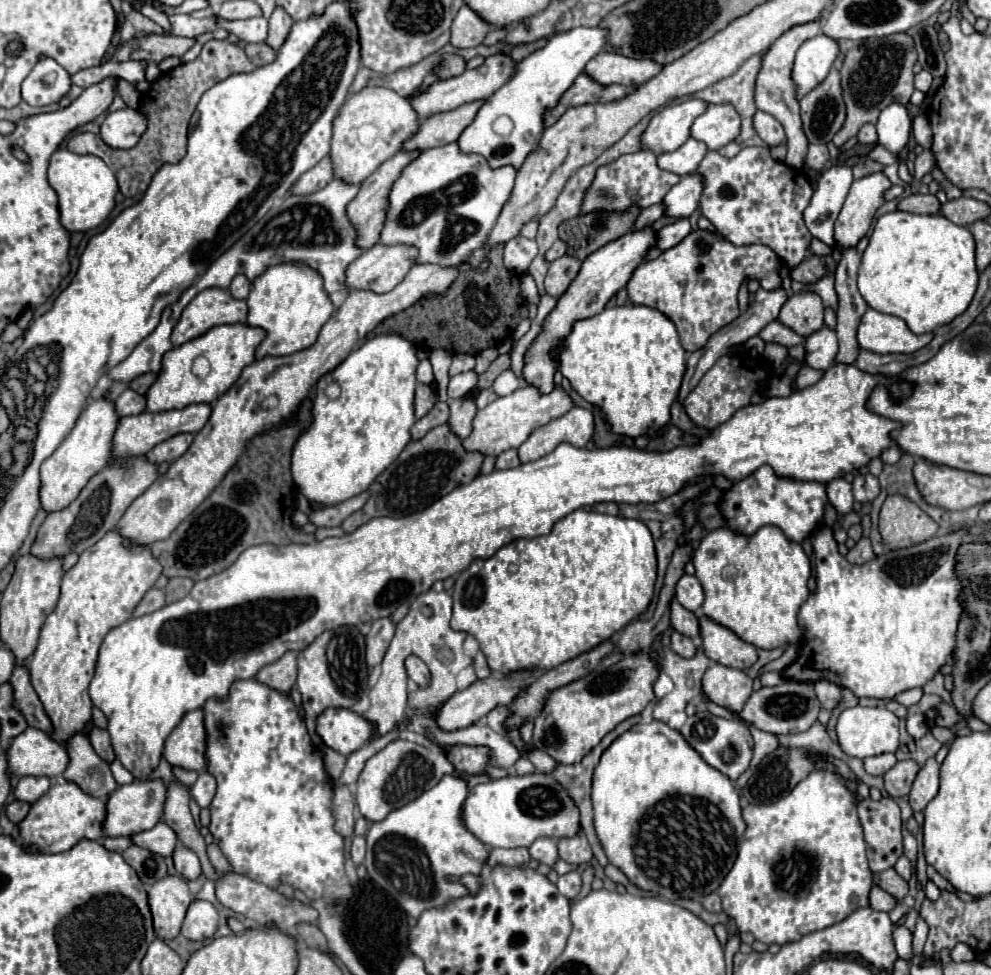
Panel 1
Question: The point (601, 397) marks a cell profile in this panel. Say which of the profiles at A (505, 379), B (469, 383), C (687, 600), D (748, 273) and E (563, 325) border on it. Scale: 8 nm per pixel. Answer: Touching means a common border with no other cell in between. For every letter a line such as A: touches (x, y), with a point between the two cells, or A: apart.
A: apart
B: apart
C: apart
D: touches (667, 317)
E: touches (570, 331)

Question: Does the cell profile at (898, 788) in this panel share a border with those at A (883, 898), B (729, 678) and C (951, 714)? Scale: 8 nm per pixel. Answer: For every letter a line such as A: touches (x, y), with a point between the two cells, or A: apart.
A: apart
B: apart
C: apart

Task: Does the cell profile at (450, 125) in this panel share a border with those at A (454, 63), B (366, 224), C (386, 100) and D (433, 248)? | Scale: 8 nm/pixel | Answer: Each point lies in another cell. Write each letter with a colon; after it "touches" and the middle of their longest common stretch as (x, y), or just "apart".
A: apart
B: touches (409, 151)
C: touches (410, 135)
D: touches (437, 146)

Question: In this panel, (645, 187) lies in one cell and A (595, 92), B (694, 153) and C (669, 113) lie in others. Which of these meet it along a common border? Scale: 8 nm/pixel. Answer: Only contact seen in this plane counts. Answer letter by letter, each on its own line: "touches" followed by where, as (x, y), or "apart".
A: apart
B: touches (666, 170)
C: touches (650, 150)

